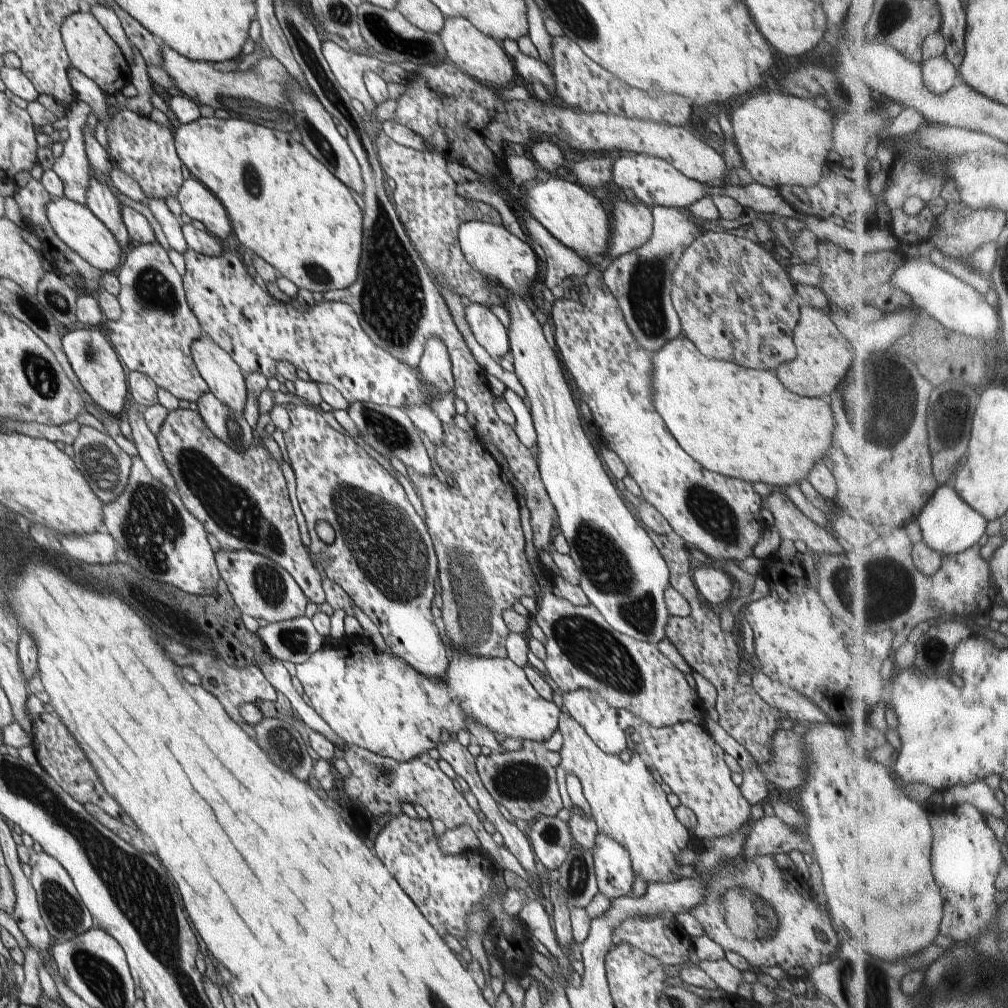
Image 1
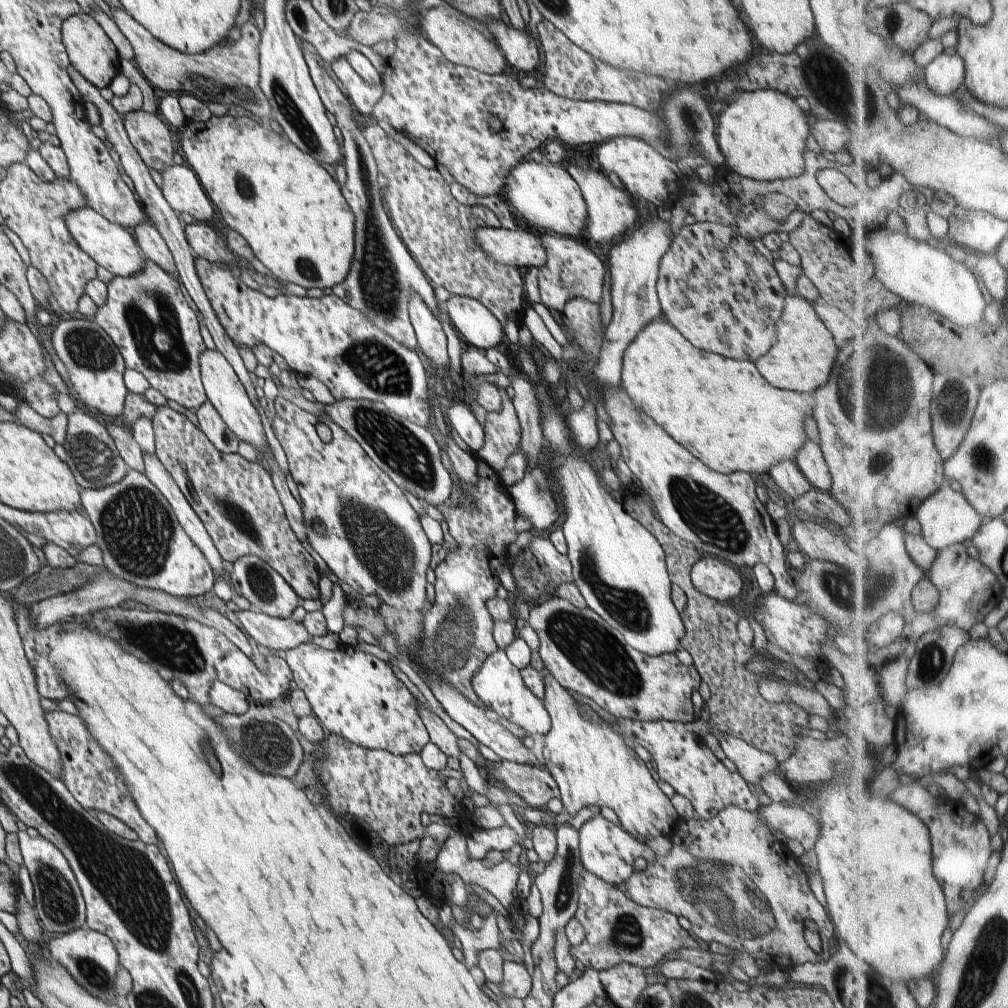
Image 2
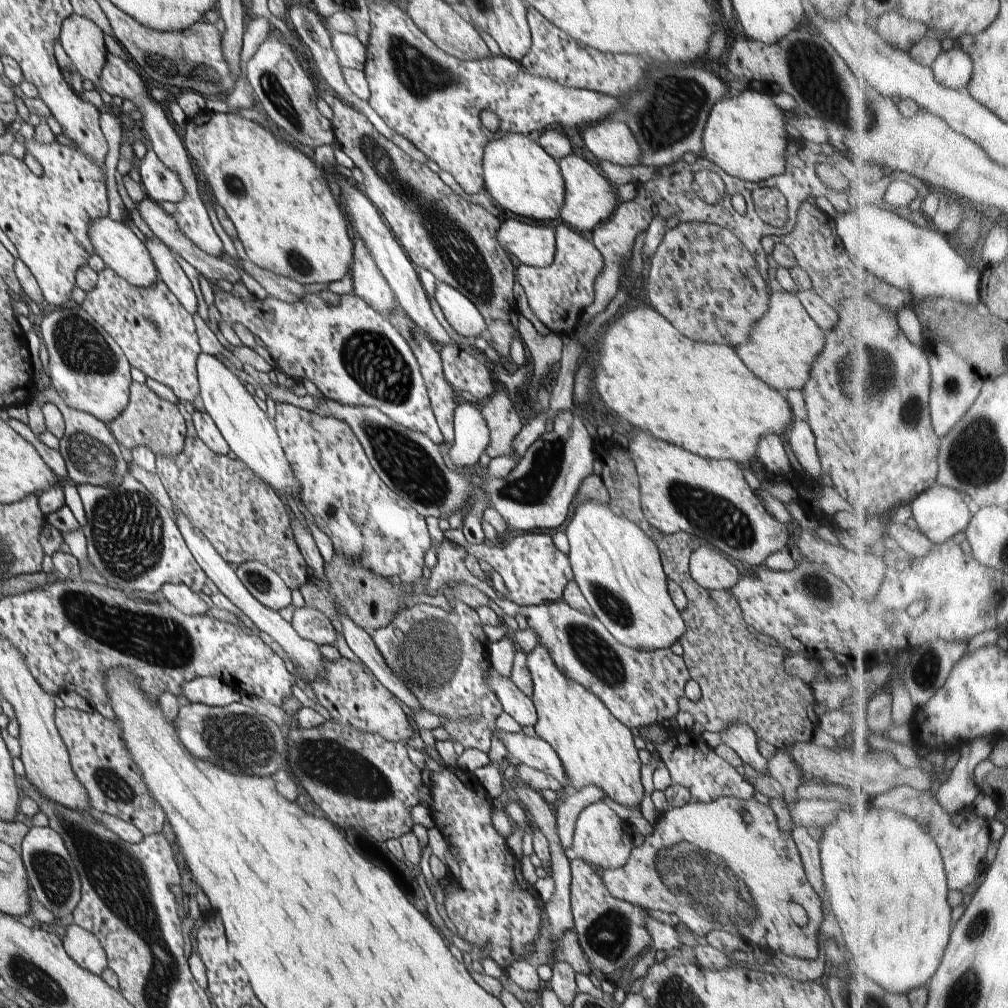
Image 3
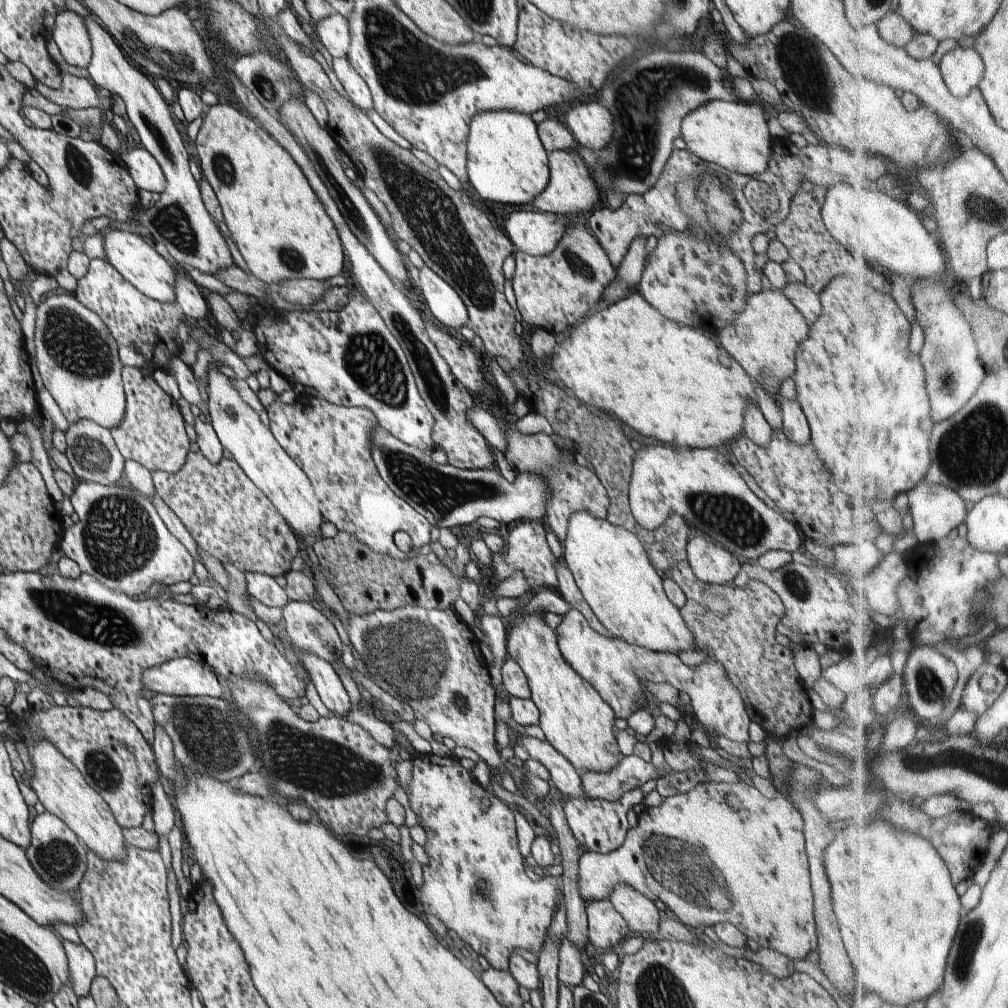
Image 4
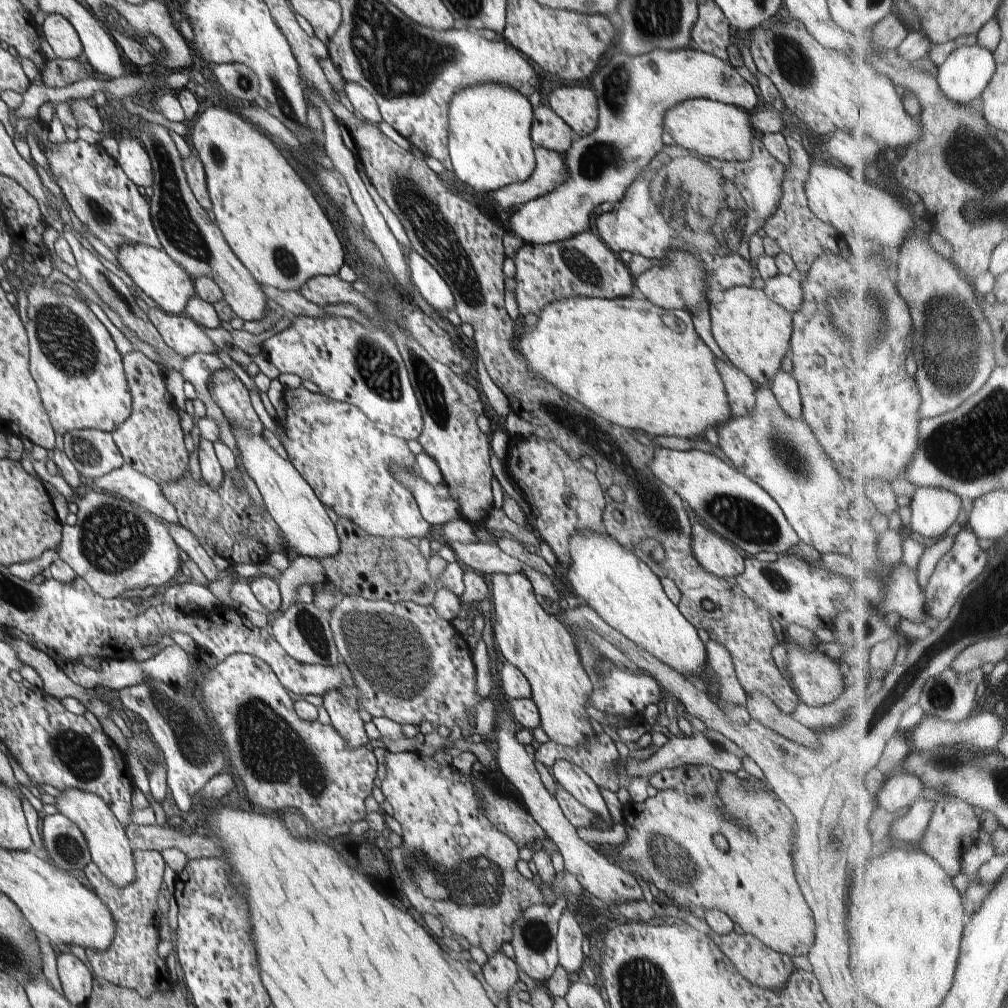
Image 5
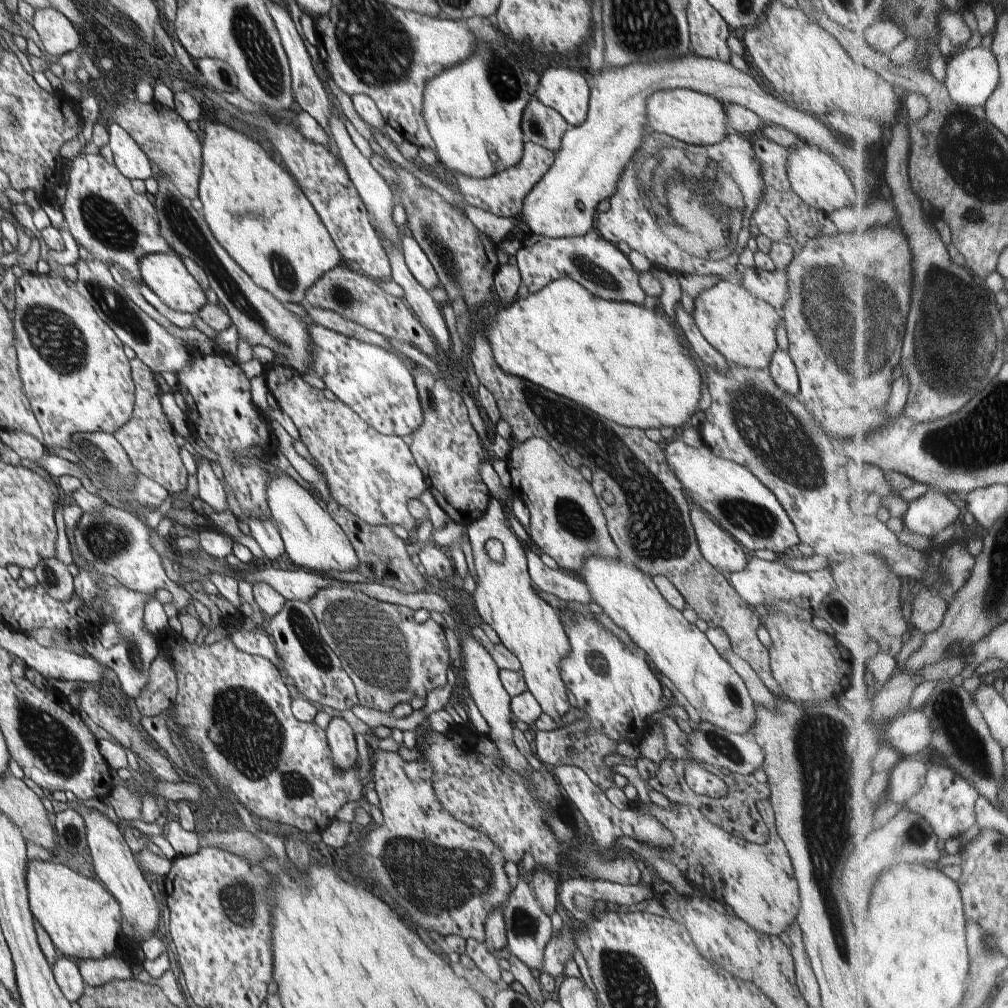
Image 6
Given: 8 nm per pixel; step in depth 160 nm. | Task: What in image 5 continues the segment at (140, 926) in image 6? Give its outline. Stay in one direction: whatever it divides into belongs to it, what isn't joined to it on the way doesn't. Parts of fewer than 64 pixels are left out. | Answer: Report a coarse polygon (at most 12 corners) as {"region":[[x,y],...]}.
{"region":[[55,798],[81,828],[91,860],[121,888],[135,881],[130,839],[103,798]]}

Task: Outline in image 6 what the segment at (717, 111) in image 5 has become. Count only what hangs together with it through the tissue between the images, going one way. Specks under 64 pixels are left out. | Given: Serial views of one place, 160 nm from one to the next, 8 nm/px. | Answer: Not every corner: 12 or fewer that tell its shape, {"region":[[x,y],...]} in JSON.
{"region":[[690,89],[647,98],[647,124],[702,147],[723,141],[725,106]]}

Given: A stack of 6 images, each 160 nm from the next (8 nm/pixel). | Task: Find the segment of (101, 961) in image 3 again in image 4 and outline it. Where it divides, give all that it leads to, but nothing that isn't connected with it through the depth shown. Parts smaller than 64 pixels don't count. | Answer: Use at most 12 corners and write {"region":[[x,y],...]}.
{"region":[[64,939],[71,986],[88,996],[97,975],[95,958],[82,943]]}

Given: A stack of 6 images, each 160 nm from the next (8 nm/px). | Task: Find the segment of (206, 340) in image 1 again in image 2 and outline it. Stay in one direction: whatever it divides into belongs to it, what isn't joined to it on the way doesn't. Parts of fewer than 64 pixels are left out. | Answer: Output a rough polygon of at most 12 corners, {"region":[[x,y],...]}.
{"region":[[200,354],[207,401],[229,432],[257,450],[270,445],[260,415],[228,360]]}

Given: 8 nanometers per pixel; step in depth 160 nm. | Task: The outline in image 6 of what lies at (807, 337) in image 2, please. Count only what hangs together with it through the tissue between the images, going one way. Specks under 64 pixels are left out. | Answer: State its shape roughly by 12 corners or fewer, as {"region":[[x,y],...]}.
{"region":[[718,281],[694,322],[730,364],[768,369],[781,314]]}

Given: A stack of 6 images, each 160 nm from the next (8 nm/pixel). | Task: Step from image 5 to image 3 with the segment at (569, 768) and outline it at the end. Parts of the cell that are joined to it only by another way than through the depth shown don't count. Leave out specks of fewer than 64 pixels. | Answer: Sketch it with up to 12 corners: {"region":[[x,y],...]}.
{"region":[[500,731],[497,738],[522,765],[568,786],[560,757],[540,737]]}

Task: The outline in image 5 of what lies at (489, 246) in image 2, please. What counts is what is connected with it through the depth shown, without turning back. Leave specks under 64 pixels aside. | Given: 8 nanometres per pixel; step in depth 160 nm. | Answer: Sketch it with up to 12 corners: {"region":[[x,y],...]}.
{"region":[[694,47],[612,54],[569,179],[510,213],[547,245],[590,228],[665,145],[668,109],[758,89]]}

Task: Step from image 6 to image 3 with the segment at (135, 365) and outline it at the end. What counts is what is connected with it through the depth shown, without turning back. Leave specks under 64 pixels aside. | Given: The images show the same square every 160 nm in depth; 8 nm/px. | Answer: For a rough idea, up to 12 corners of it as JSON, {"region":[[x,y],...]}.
{"region":[[131,381],[108,423],[131,450],[177,455],[186,421],[175,404]]}

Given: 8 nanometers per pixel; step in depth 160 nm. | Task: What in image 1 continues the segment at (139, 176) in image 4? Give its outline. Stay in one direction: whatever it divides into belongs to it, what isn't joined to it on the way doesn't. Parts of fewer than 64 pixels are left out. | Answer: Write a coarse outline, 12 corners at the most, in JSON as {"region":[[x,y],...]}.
{"region":[[192,175],[176,199],[186,220],[198,220],[215,238],[232,226],[222,202]]}

